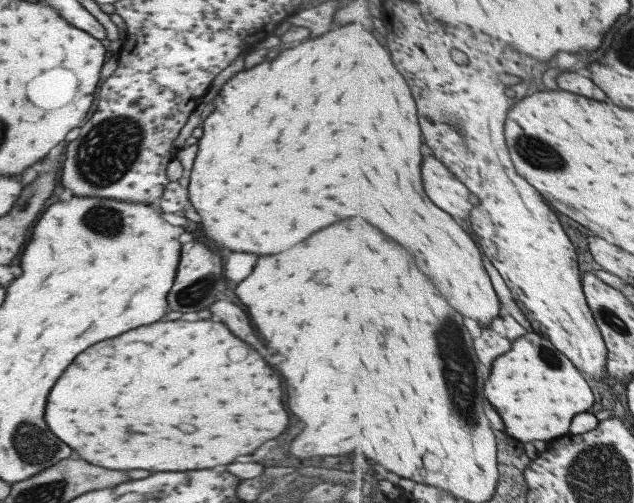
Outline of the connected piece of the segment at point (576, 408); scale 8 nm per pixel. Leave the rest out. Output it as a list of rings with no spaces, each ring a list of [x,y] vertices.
[[[527,332],[525,337],[515,341],[513,351],[503,355],[495,367],[493,375],[487,381],[487,399],[499,409],[507,421],[507,431],[521,441],[551,441],[563,437],[571,431],[571,423],[579,413],[589,411],[595,405],[595,393],[583,373],[573,365],[573,361],[561,351],[549,338],[537,332]]]

